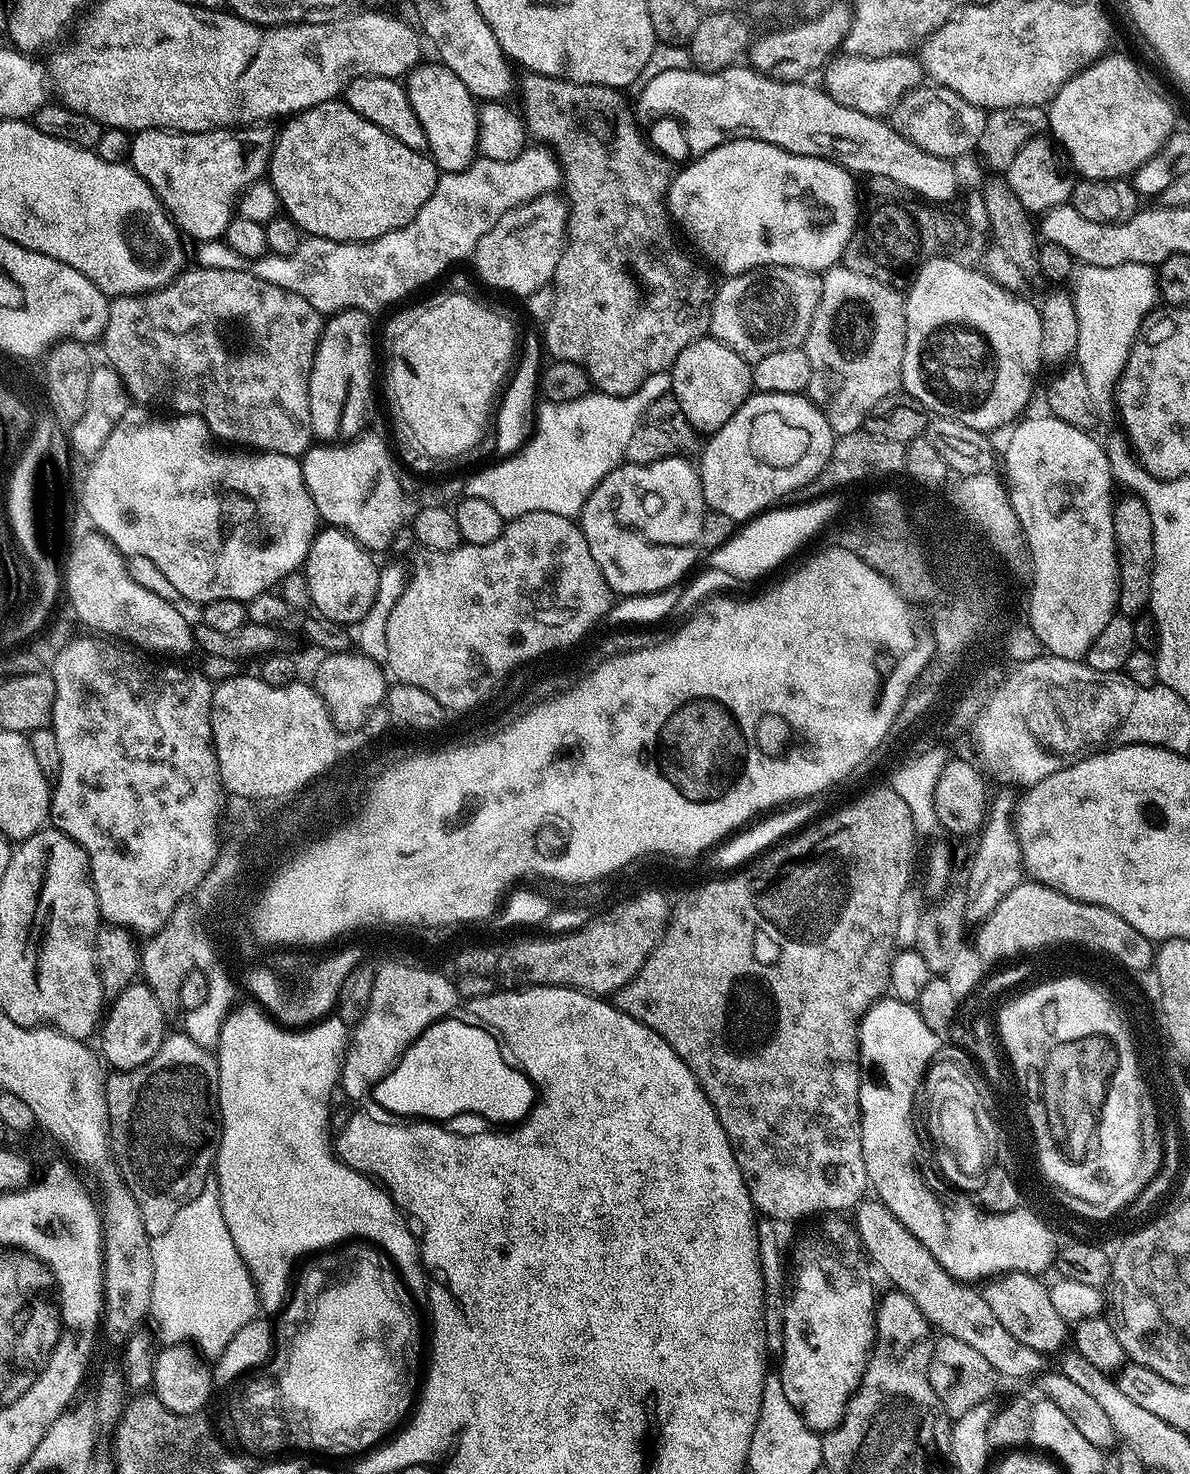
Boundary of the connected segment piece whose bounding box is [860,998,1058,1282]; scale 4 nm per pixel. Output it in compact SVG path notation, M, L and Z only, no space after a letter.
M895 998L879 1000L860 1019L860 1137L871 1191L875 1199L881 1200L890 1214L894 1214L894 1218L898 1218L898 1222L902 1222L902 1226L906 1226L906 1230L910 1230L910 1234L914 1234L914 1238L918 1238L918 1242L922 1242L930 1254L934 1254L934 1258L938 1258L938 1262L955 1280L984 1282L1005 1272L1044 1274L1047 1268L1053 1267L1058 1251L1052 1230L1041 1227L1024 1212L1006 1216L979 1216L975 1209L968 1209L968 1204L960 1204L960 1200L940 1200L938 1188L930 1179L925 1165L915 1158L916 1149L922 1145L922 1136L914 1119L914 1105L930 1065L941 1055L940 1043L942 1037L934 1034L934 1030L922 1022L922 1014L915 1004Z

